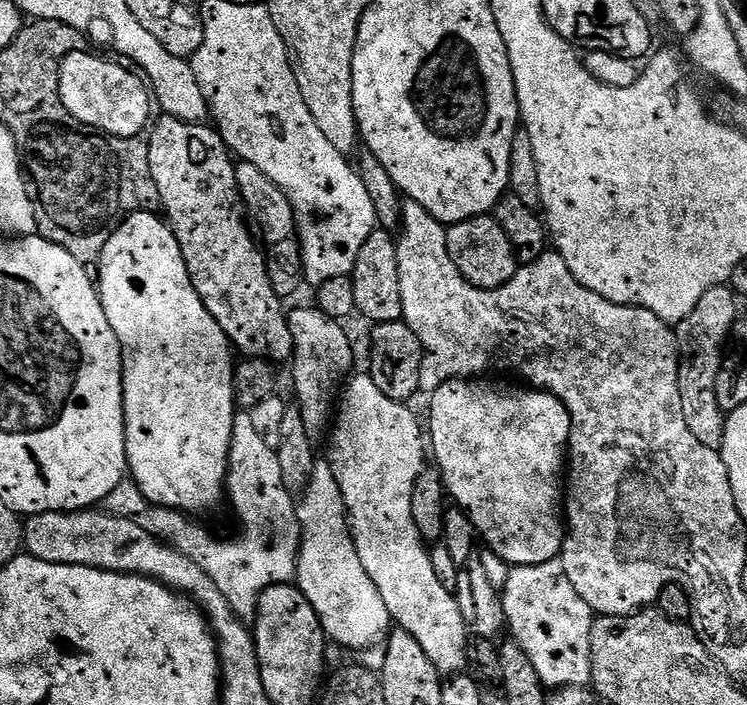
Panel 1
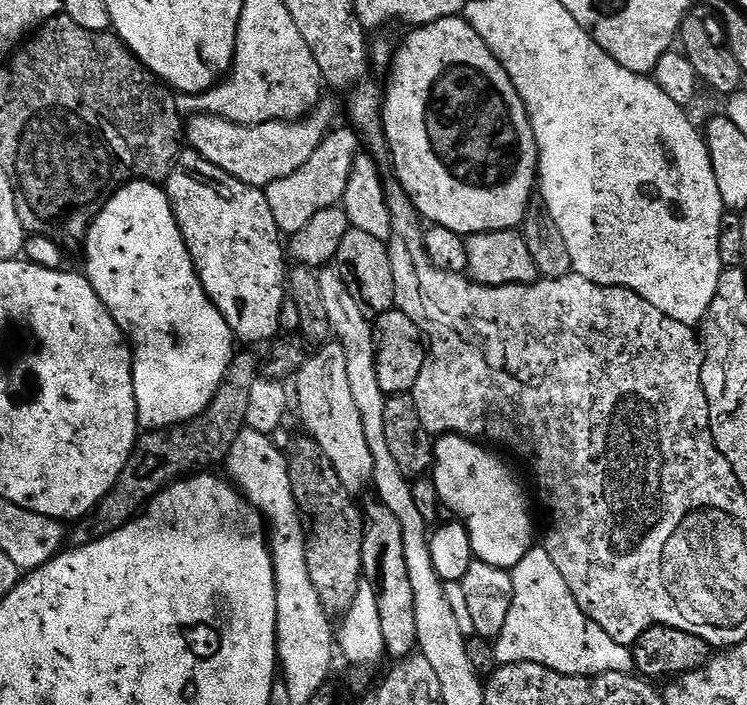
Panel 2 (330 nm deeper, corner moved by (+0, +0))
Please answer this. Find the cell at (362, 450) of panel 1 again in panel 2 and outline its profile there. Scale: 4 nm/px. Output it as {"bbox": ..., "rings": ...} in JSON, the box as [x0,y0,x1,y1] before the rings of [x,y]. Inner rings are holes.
{"bbox":[294,342,373,477],"rings":[[[328,342],[317,347],[296,373],[294,383],[294,400],[300,403],[300,420],[308,431],[305,433],[318,442],[337,468],[345,473],[367,477],[373,471],[371,450],[367,446],[362,414],[350,388],[343,346],[339,342]]]}

